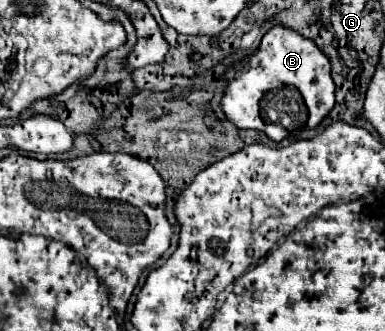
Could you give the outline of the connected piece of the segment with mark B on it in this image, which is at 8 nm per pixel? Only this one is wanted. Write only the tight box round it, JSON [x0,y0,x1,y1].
[221,25,335,141]

